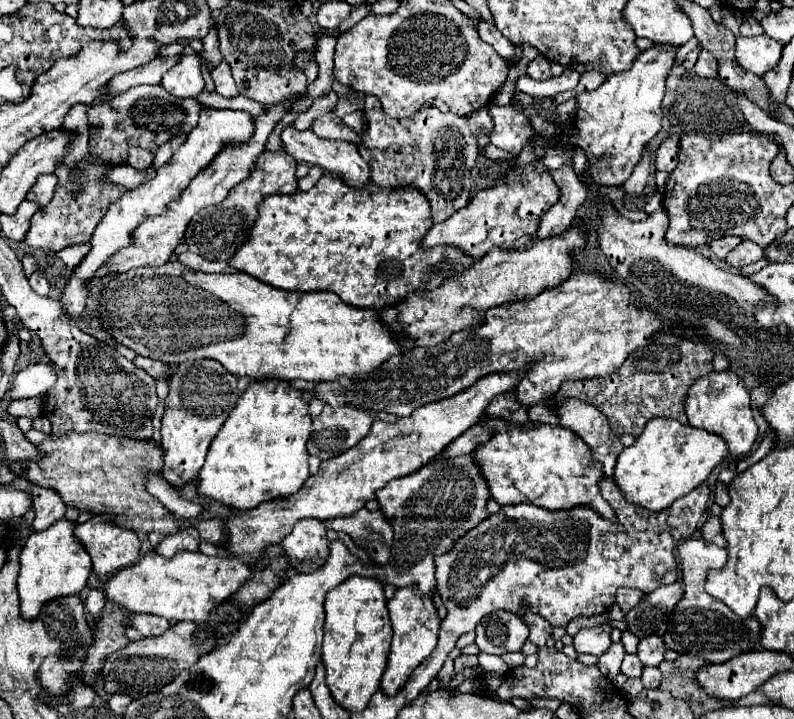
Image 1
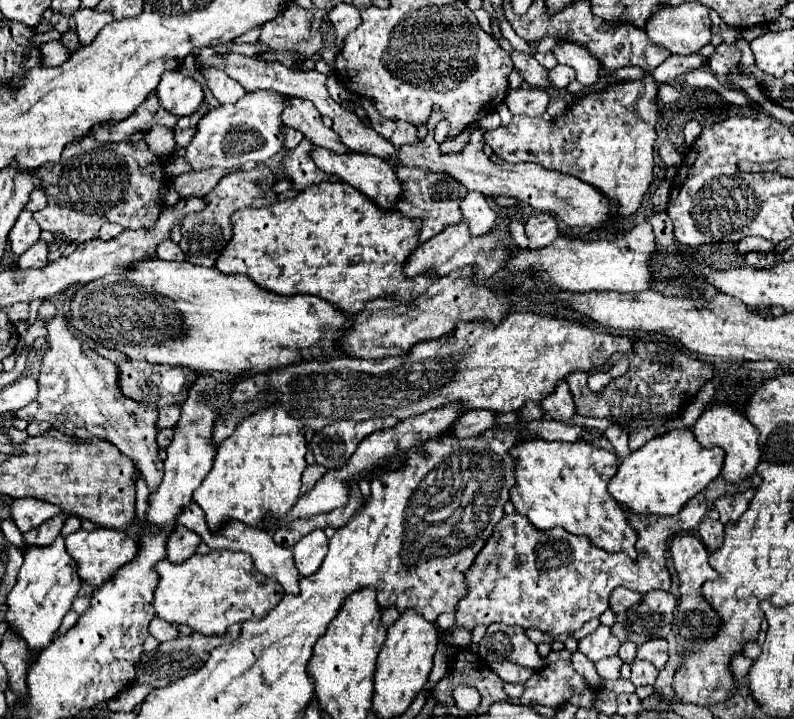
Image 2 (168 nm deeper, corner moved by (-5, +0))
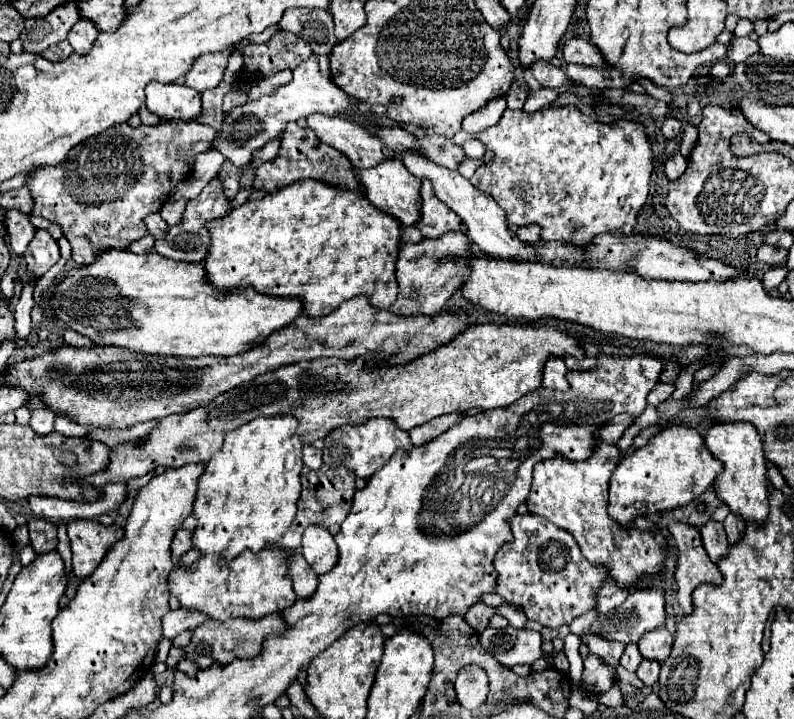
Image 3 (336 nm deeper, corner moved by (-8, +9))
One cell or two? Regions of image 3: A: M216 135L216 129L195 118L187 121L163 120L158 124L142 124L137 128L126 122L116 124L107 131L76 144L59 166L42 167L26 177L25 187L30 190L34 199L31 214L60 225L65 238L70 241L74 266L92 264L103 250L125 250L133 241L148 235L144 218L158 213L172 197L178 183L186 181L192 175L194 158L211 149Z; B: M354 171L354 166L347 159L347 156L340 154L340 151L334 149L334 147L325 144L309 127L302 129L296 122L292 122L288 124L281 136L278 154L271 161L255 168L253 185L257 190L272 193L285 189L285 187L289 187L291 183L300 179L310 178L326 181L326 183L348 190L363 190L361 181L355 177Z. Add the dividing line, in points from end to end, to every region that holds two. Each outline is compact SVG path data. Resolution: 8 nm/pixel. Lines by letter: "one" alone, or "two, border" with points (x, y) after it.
A: one
B: one

